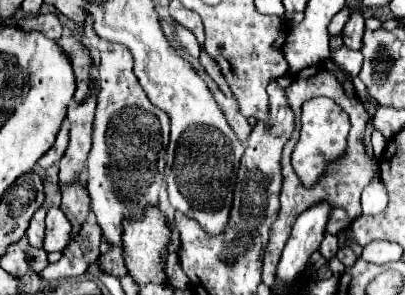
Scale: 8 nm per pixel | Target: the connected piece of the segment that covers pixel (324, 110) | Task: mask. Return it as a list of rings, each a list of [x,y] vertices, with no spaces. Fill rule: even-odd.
[[[314,97],[308,99],[302,107],[302,131],[300,131],[300,141],[292,153],[292,165],[298,177],[306,187],[312,187],[318,183],[320,175],[324,173],[328,161],[340,157],[346,149],[346,137],[348,137],[350,121],[346,111],[336,105],[328,97]]]

